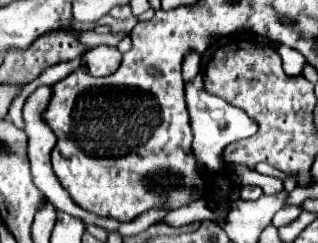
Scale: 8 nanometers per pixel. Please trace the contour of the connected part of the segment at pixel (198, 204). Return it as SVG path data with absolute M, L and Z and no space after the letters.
M198 199L190 205L184 205L176 211L172 211L172 215L166 215L164 223L180 227L180 225L186 225L192 221L204 221L204 219L208 219L208 205L206 205L206 199Z

